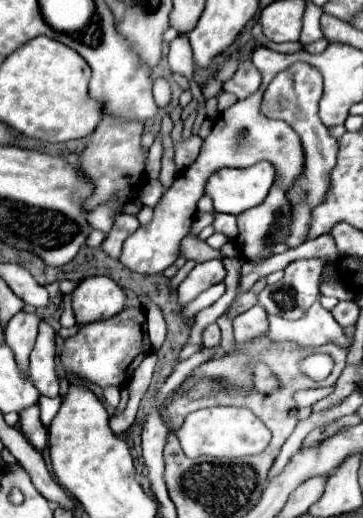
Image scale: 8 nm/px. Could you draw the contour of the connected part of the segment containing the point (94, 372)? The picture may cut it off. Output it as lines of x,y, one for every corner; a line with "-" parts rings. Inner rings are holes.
126,308
120,314
92,322
82,326
72,338
68,338
62,346
62,368
86,382
98,384
100,388
106,386
118,386
124,388
134,368
152,352
150,338
146,334
146,312
142,308

